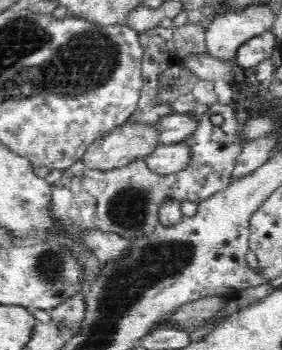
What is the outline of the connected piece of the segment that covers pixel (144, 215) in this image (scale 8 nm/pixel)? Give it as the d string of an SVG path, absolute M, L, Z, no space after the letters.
M214 103L200 117L194 136L184 140L184 143L188 143L193 151L193 162L190 168L180 173L151 174L146 165L138 161L122 169L102 171L85 166L79 161L66 168L61 178L50 184L51 199L47 208L53 218L51 230L55 232L55 238L64 237L66 242L63 245L69 250L73 260L77 260L77 266L81 270L81 289L68 295L59 306L48 311L51 320L64 319L68 323L80 324L85 318L86 294L90 292L92 276L100 276L100 270L103 270L94 251L82 241L82 234L86 230L112 232L134 241L154 232L159 224L160 206L164 202L172 200L201 203L216 192L228 188L232 182L231 174L236 166L236 158L242 152L234 110L229 105Z

